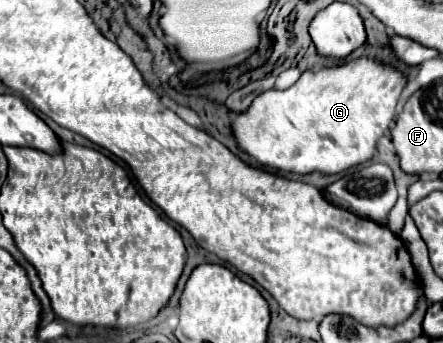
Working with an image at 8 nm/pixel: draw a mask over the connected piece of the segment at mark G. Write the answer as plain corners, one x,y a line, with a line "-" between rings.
372,57
350,59
342,65
322,67
320,71
304,71
300,79
288,89
268,89
260,93
248,111
234,119
232,129
240,147
252,155
260,165
274,167
288,173
340,173
354,165
372,159
376,141
388,133
396,115
396,105
406,87
406,75
388,63

